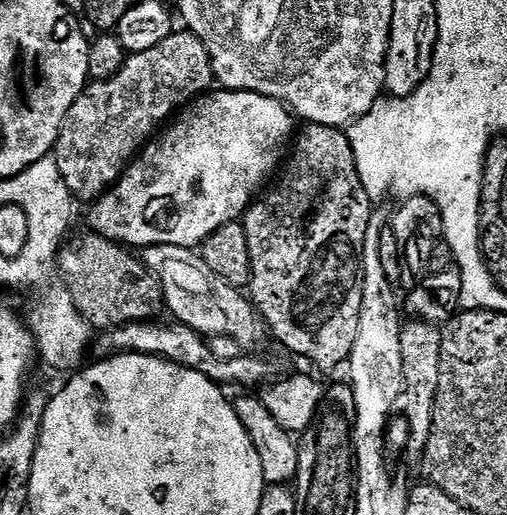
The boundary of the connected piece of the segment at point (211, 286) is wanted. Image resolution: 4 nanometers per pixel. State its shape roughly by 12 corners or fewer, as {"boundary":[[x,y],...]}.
{"boundary":[[142,249],[166,311],[204,338],[268,339],[240,289],[198,251]]}

